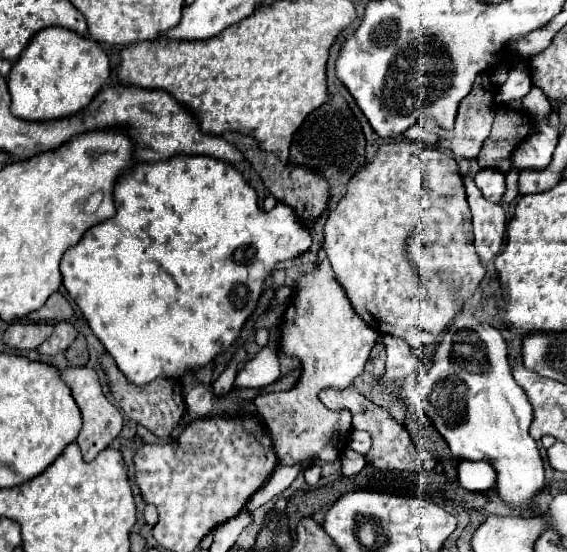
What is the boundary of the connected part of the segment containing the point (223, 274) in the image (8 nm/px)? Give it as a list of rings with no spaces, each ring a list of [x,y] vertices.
[[[175,155],[167,161],[157,163],[135,163],[129,171],[121,173],[121,179],[117,179],[113,189],[113,201],[117,205],[115,217],[93,225],[77,245],[69,247],[61,259],[61,275],[63,275],[63,287],[69,295],[75,295],[75,303],[81,309],[83,317],[87,319],[91,331],[99,337],[107,353],[115,359],[117,367],[123,371],[123,375],[133,381],[135,385],[145,385],[153,381],[155,377],[181,377],[187,369],[197,369],[207,365],[211,359],[215,359],[225,347],[231,347],[231,343],[237,339],[243,323],[253,313],[255,303],[261,297],[263,281],[271,275],[277,261],[291,259],[303,255],[311,247],[311,235],[307,229],[301,227],[299,219],[291,211],[291,207],[277,203],[273,211],[265,213],[257,205],[257,193],[247,185],[243,175],[229,163],[213,157],[203,155]]]

